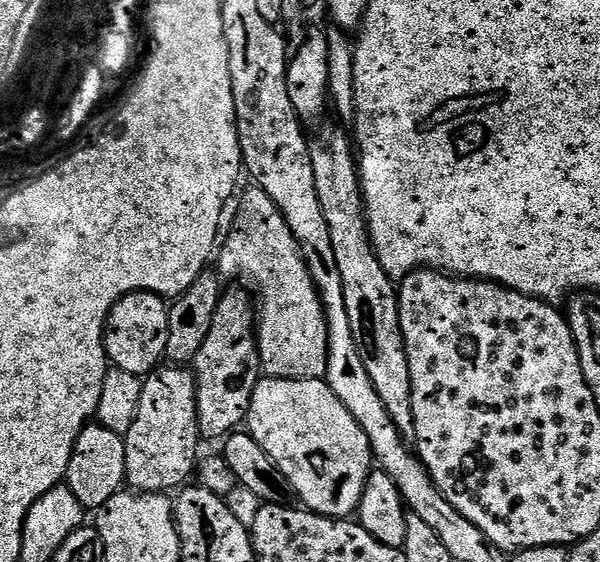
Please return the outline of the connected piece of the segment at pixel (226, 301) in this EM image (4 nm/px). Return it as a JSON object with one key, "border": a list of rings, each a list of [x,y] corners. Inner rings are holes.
{"border":[[[221,291],[212,325],[194,361],[196,422],[204,438],[224,438],[245,423],[252,392],[262,378],[254,343],[254,300],[244,292]]]}

